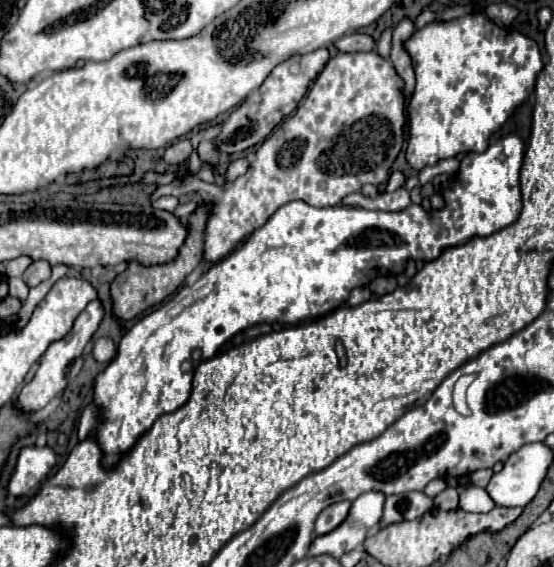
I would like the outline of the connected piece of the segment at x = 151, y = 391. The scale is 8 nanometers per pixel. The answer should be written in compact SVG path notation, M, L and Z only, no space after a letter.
M516 134L490 144L482 154L466 154L460 164L460 174L456 174L454 188L442 192L446 200L444 210L432 210L430 214L416 204L410 204L410 208L402 212L374 212L360 206L314 208L300 200L278 208L262 228L258 228L224 260L216 262L194 286L180 288L168 302L138 320L122 336L116 358L102 374L98 374L94 386L94 402L100 408L100 418L106 418L96 426L96 440L104 450L104 464L114 466L120 460L120 454L130 450L134 442L152 428L156 418L178 410L190 398L194 370L204 360L210 360L216 350L236 332L260 322L294 324L304 318L324 316L344 306L352 288L366 286L376 276L404 270L410 258L434 260L446 246L462 244L472 236L488 236L512 224L522 210L518 182L522 154L524 144Z

